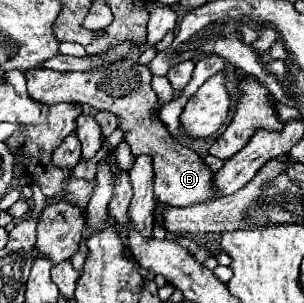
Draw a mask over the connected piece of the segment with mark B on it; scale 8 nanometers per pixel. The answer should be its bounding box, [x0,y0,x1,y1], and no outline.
[27,49,215,207]

